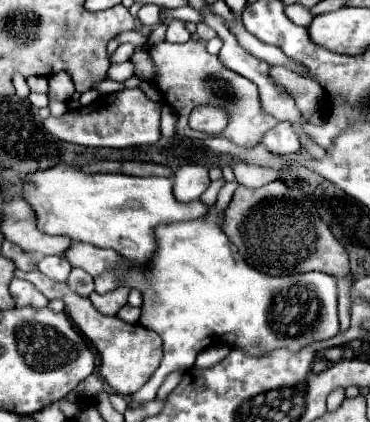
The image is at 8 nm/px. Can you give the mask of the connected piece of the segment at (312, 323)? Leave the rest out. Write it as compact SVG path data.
M226 182L219 191L215 205L206 213L206 217L194 221L180 221L180 223L162 223L154 229L156 237L156 253L148 261L148 269L140 271L134 265L126 269L114 269L102 273L94 279L96 293L104 295L118 287L138 289L144 297L140 325L146 329L154 329L164 341L164 359L154 375L146 381L146 385L134 393L130 399L136 403L148 403L156 397L158 387L162 385L164 377L172 371L190 369L194 365L196 355L208 347L210 337L218 337L234 347L240 347L252 355L262 355L276 347L288 347L298 351L300 347L330 339L338 333L338 313L336 313L336 279L332 275L312 271L300 275L284 275L284 277L268 277L254 267L250 267L244 257L236 251L236 247L228 241L224 231L218 225L218 212L229 205L238 182Z

